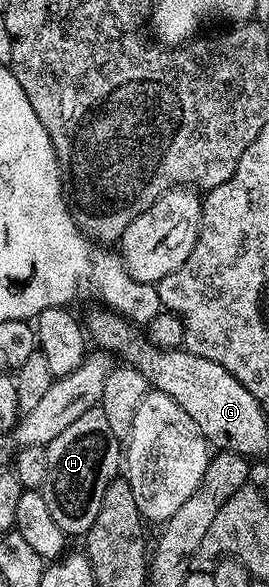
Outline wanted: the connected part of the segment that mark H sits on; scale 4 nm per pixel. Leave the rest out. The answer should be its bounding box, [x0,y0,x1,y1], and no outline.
[42,407,122,535]

